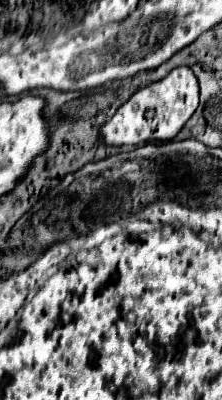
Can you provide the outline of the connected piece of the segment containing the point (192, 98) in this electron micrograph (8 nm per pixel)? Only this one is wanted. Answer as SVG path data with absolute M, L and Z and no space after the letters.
M177 67L157 83L139 89L125 105L117 109L113 119L99 131L105 145L141 145L147 141L171 141L199 105L199 83L189 67Z

